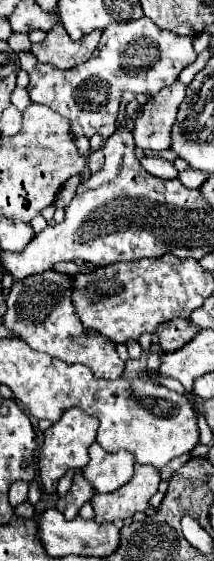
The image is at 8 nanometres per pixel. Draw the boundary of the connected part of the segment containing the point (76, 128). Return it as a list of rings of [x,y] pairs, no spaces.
[[[148,17],[130,23],[114,23],[102,31],[94,55],[72,69],[58,71],[52,65],[38,63],[32,53],[18,53],[22,69],[28,73],[28,95],[32,103],[42,103],[70,121],[72,137],[100,135],[108,139],[116,129],[120,99],[126,91],[156,93],[172,85],[178,73],[196,61],[190,37],[158,29]]]

